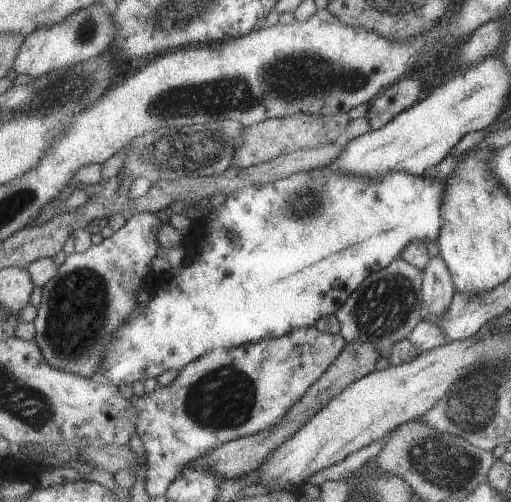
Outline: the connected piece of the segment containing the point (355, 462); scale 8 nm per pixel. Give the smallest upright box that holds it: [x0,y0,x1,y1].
[303,434,388,486]

